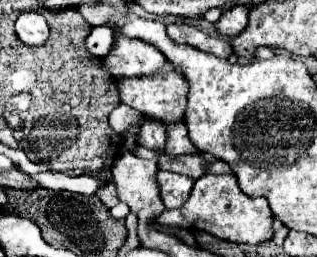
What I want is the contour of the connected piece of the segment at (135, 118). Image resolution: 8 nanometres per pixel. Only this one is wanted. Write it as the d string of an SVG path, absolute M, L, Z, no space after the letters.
M123 103L109 115L109 125L111 125L117 133L127 131L129 127L139 125L141 121L145 121L145 115L139 113L139 111L133 111L133 107L123 105Z

